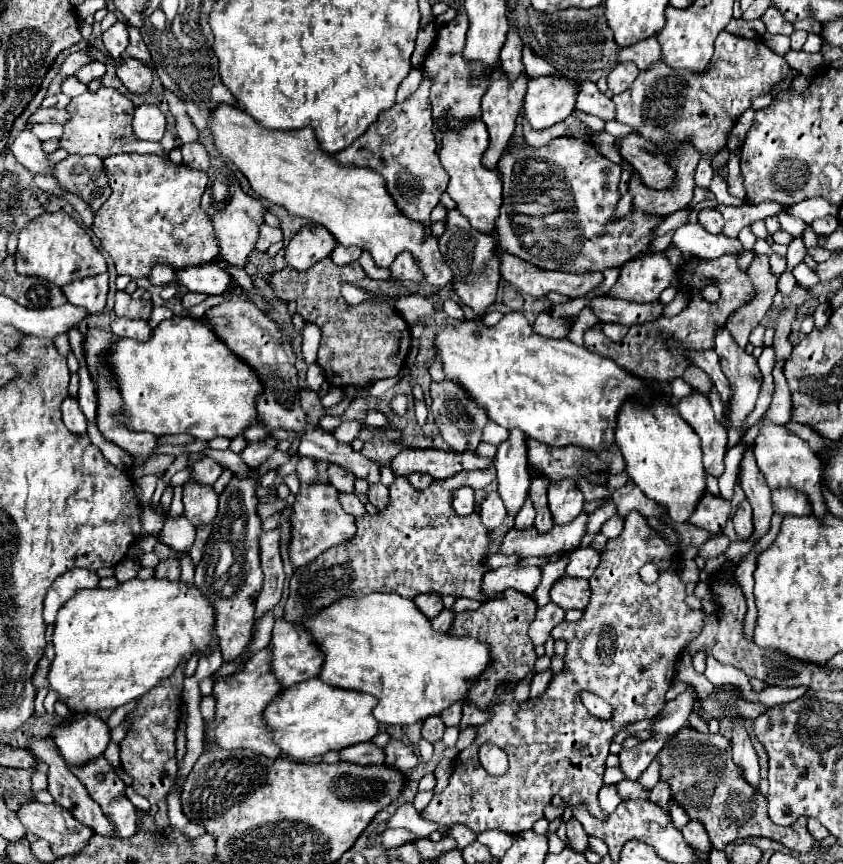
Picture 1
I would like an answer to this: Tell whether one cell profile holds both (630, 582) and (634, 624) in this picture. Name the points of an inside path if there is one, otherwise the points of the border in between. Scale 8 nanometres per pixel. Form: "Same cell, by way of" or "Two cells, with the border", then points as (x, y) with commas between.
Same cell, by way of (642, 616)

